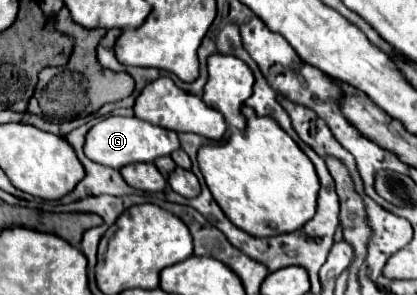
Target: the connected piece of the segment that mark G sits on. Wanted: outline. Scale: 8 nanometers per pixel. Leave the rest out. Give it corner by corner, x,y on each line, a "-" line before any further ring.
106,117
104,121
96,123
88,131
86,143
84,143
84,153
94,163
104,163
106,167
122,169
124,165
130,165
130,163
150,163
158,157
170,155
178,147
180,147
180,141
174,131
156,127
156,125
140,121
136,117

